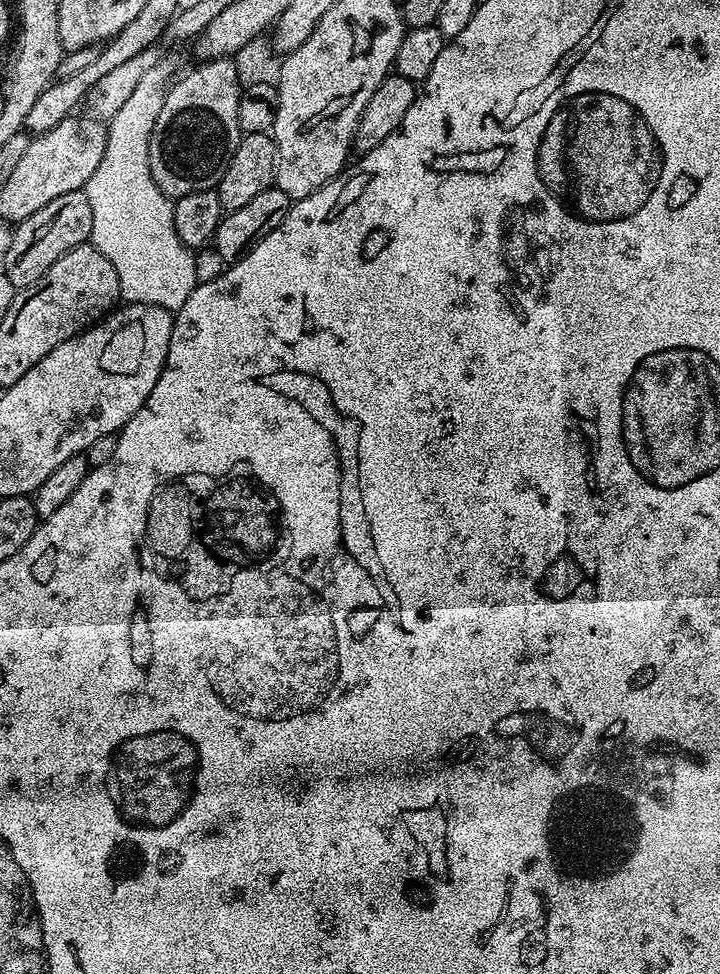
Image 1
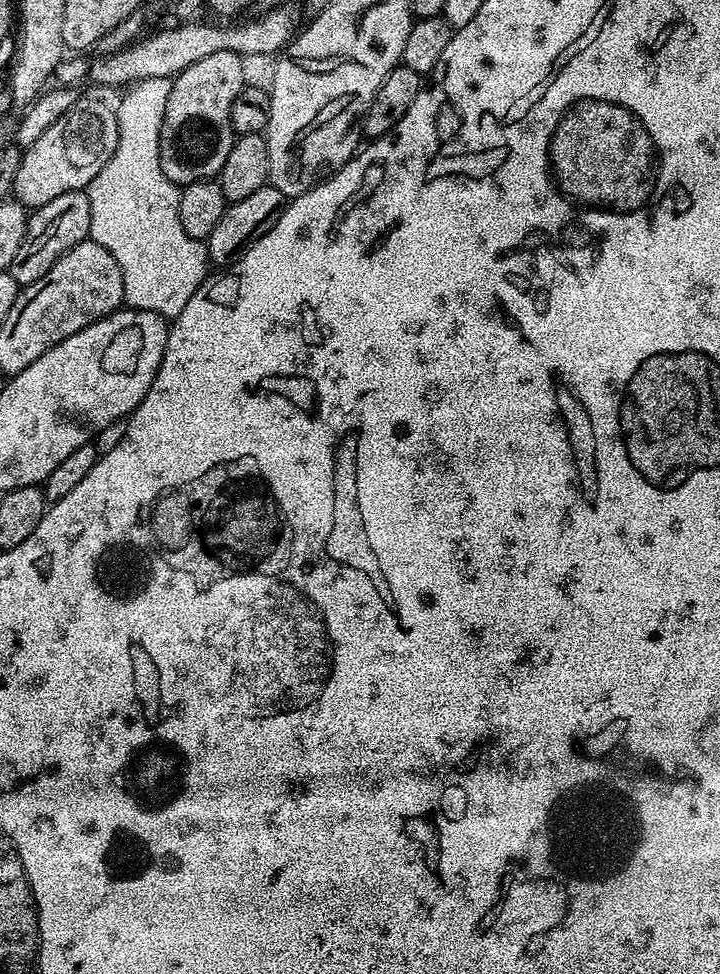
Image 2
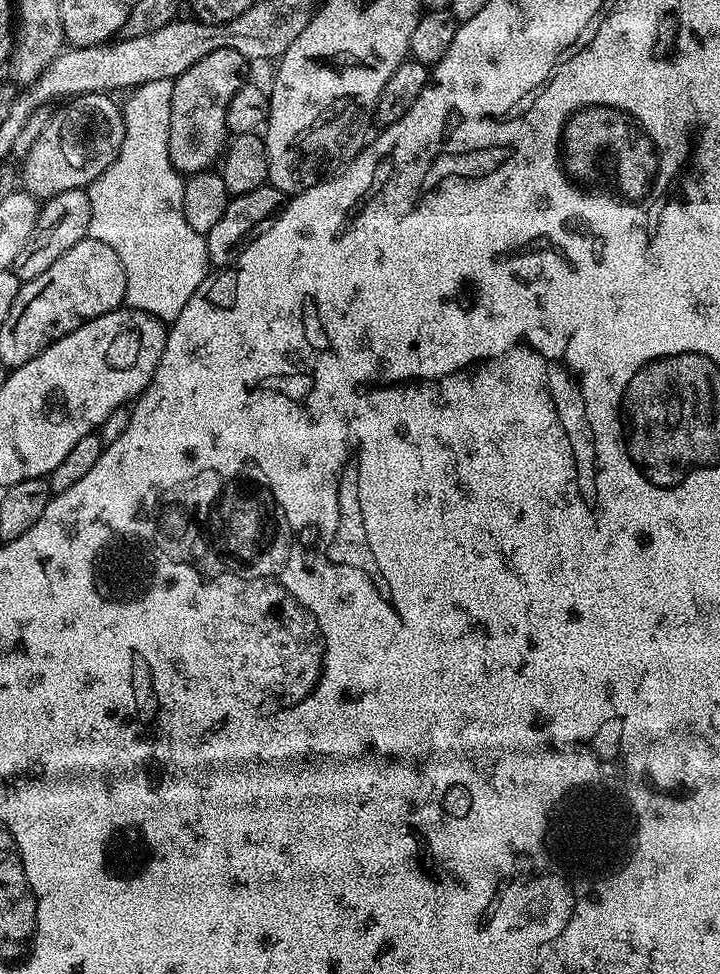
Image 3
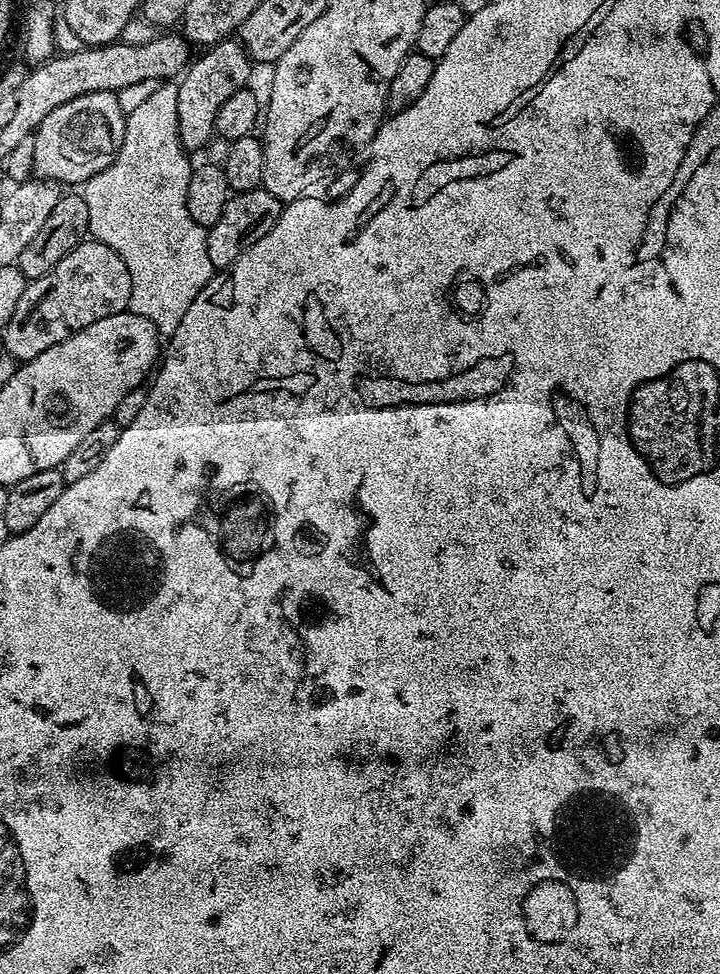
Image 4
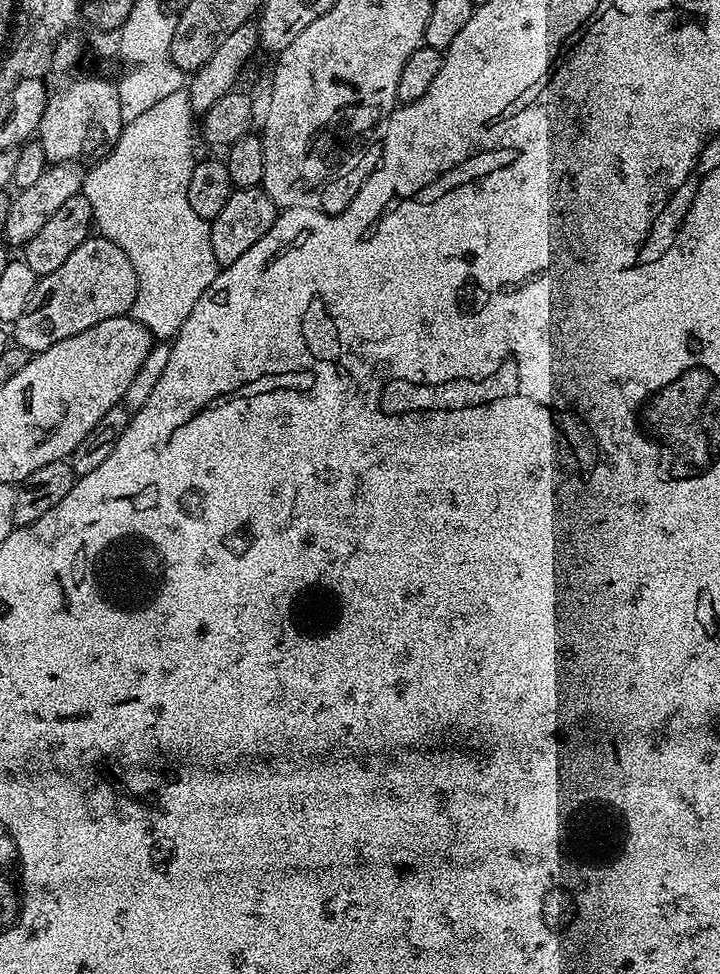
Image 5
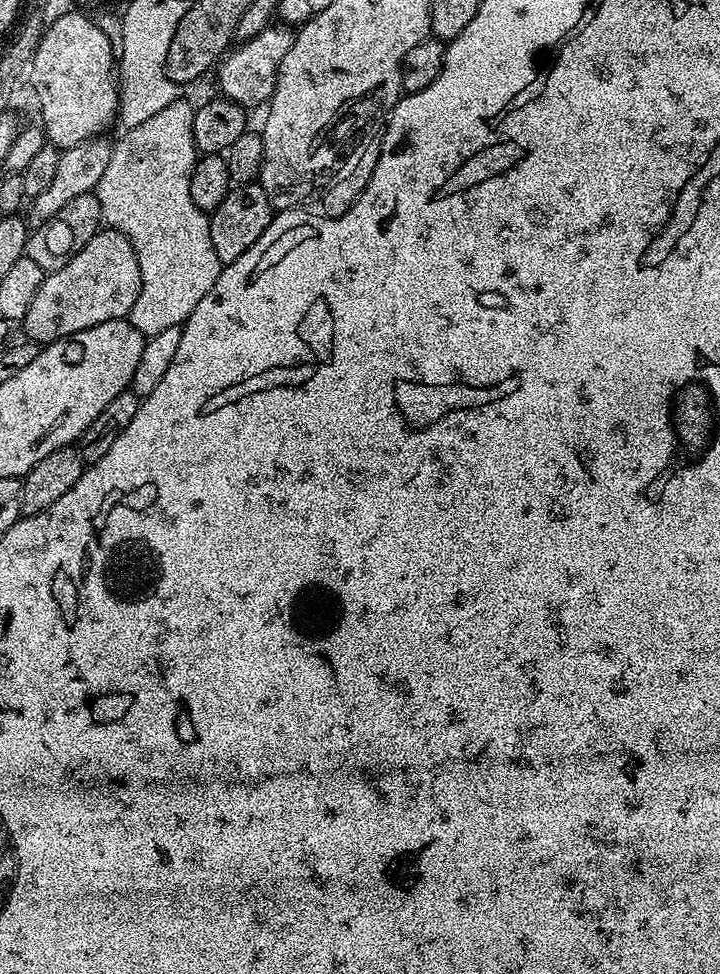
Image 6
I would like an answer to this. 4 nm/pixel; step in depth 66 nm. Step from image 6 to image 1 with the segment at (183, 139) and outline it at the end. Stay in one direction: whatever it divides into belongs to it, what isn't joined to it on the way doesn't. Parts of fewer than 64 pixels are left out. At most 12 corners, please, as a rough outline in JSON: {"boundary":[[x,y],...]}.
{"boundary":[[146,70],[82,191],[124,304],[179,310],[197,253],[150,174],[170,87]]}

